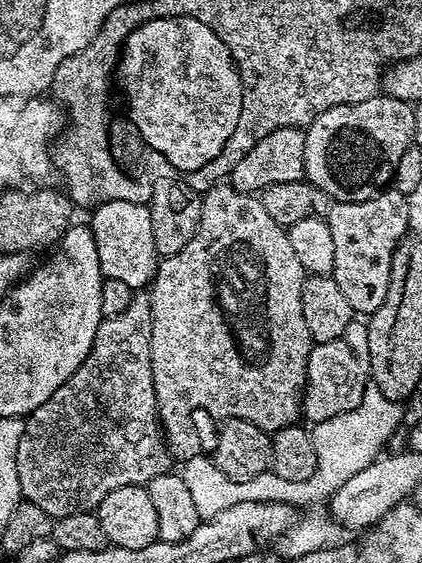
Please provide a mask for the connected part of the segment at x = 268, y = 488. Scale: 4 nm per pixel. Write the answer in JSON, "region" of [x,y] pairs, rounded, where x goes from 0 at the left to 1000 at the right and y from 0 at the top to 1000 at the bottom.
{"region":[[[877,684],[848,726],[829,726],[829,734],[801,734],[801,741],[782,741],[737,760],[749,831],[725,854],[668,854],[668,847],[659,847],[640,833],[581,858],[545,854],[545,847],[536,847],[536,840],[526,840],[526,833],[517,833],[491,806],[474,805],[460,805],[434,817],[431,842],[476,924],[505,922],[531,904],[545,904],[550,897],[578,890],[685,893],[694,904],[749,901],[756,893],[775,895],[787,877],[810,869],[810,861],[820,861],[820,854],[829,854],[839,840],[867,833],[867,826],[900,813],[917,796],[910,792],[917,790],[919,778],[938,764],[950,764],[955,741],[955,721],[941,710],[917,709],[889,684]]]}

